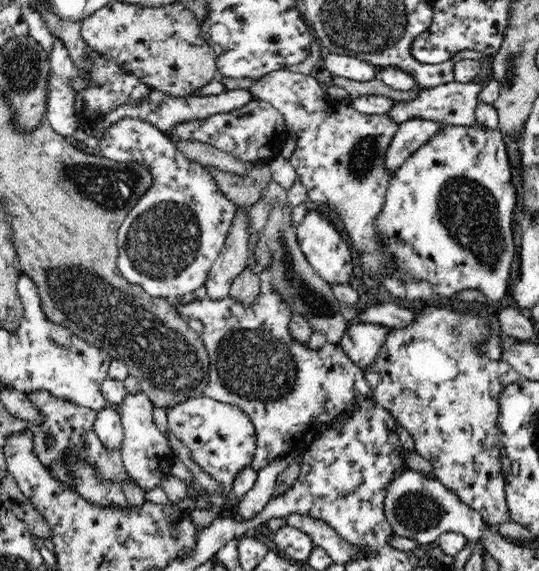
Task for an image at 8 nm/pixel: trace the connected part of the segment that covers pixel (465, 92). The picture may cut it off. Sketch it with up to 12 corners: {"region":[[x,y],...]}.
{"region":[[453,81],[388,112],[399,125],[428,118],[487,128],[476,119],[487,82]]}

